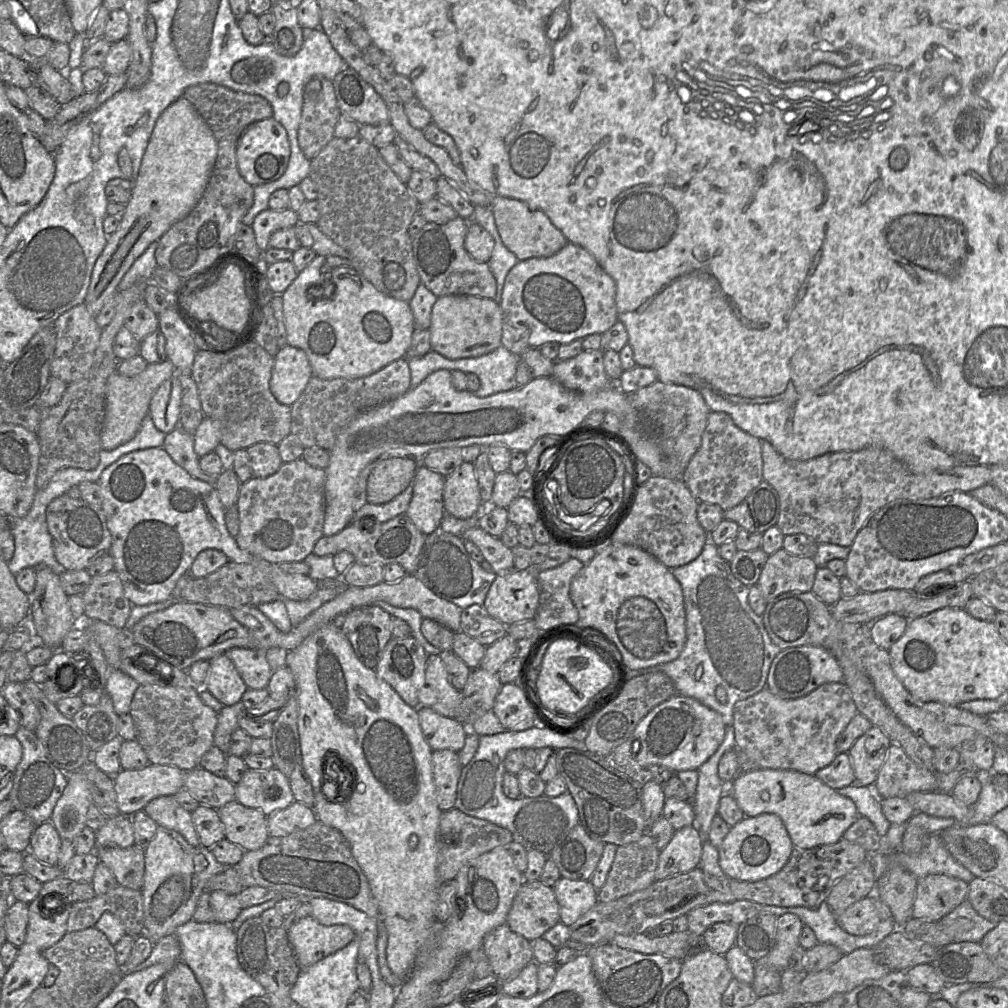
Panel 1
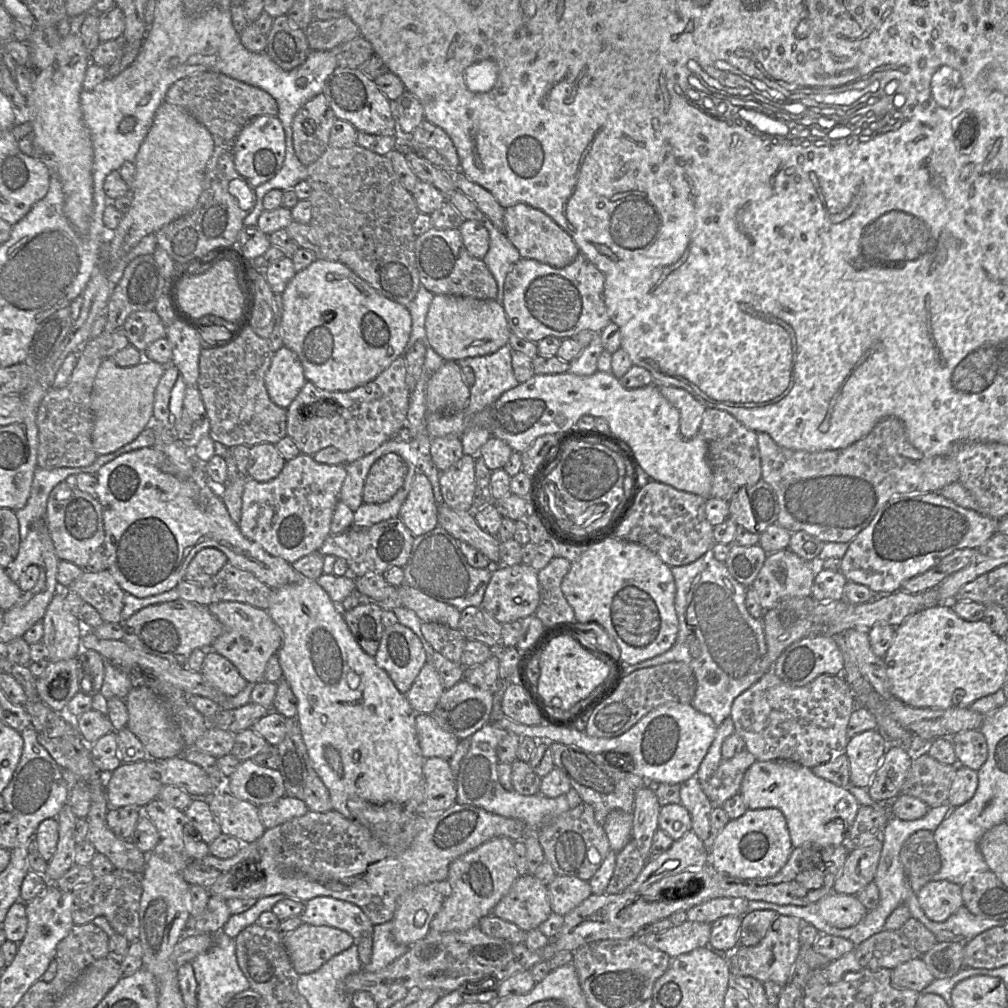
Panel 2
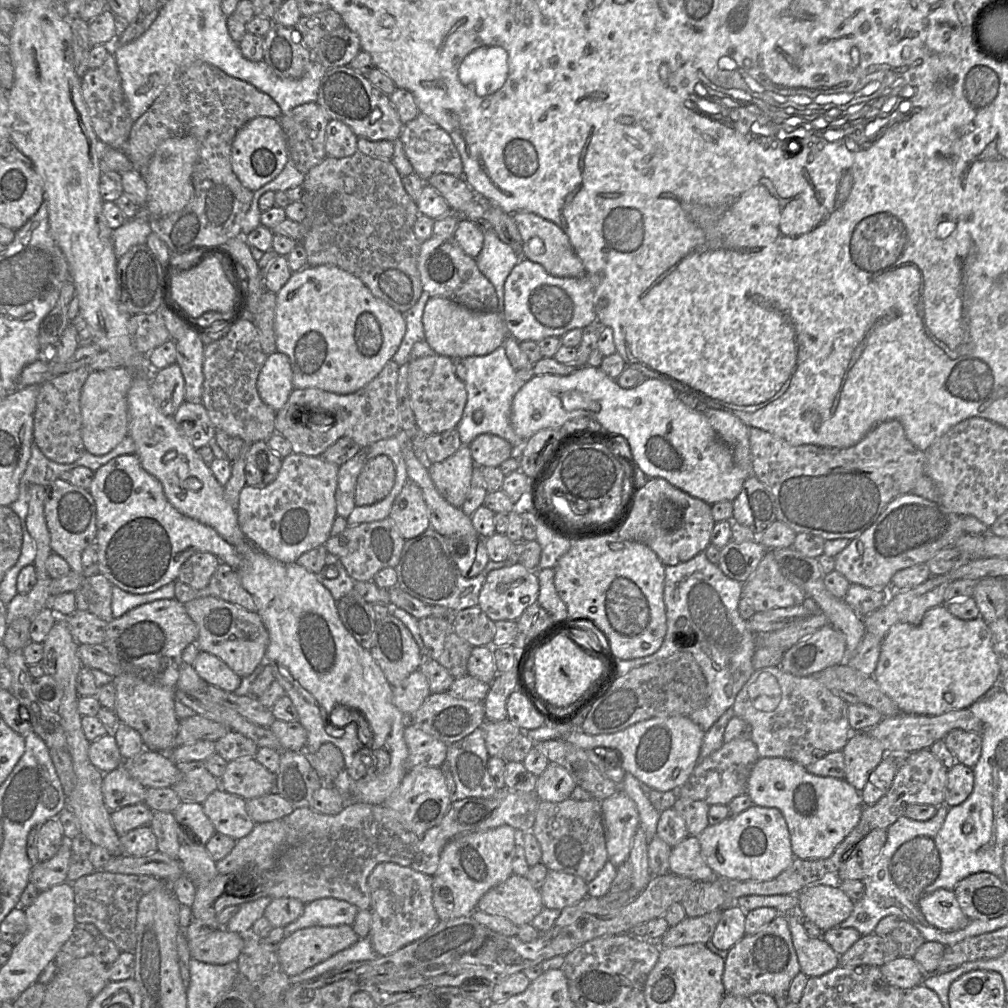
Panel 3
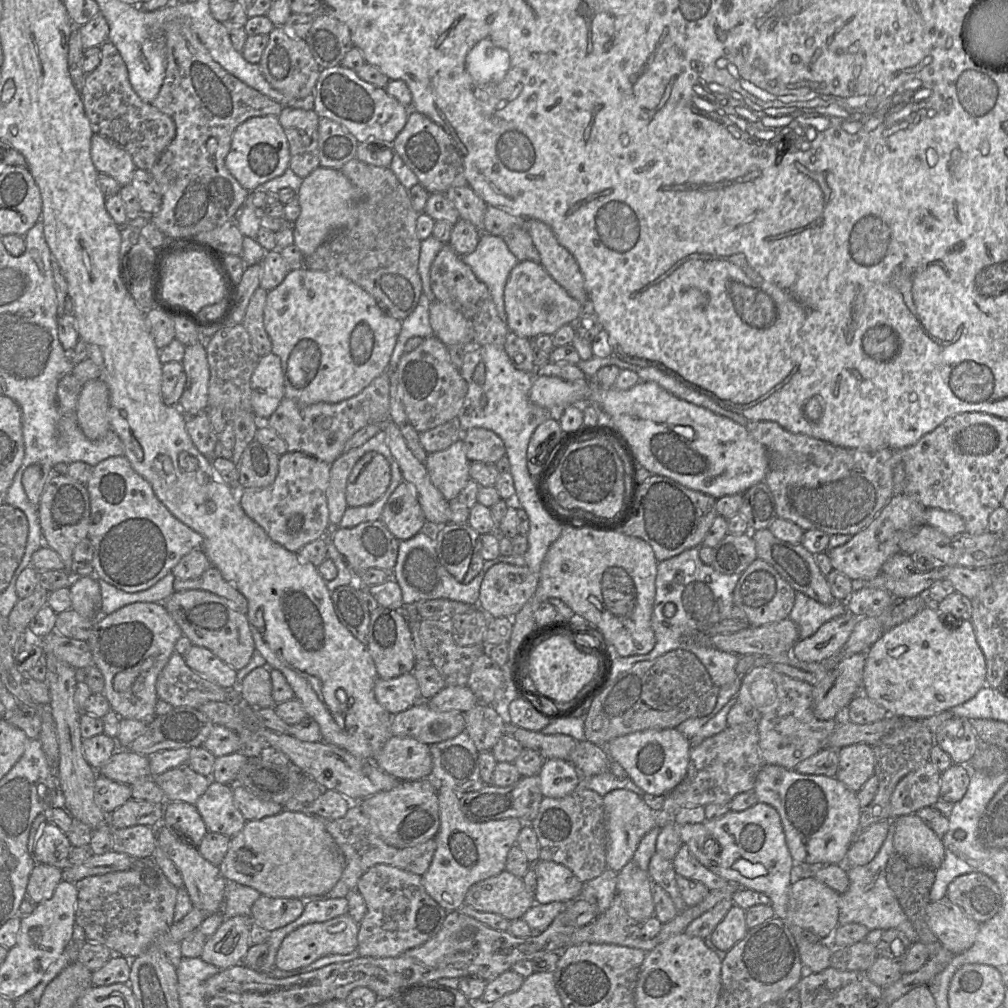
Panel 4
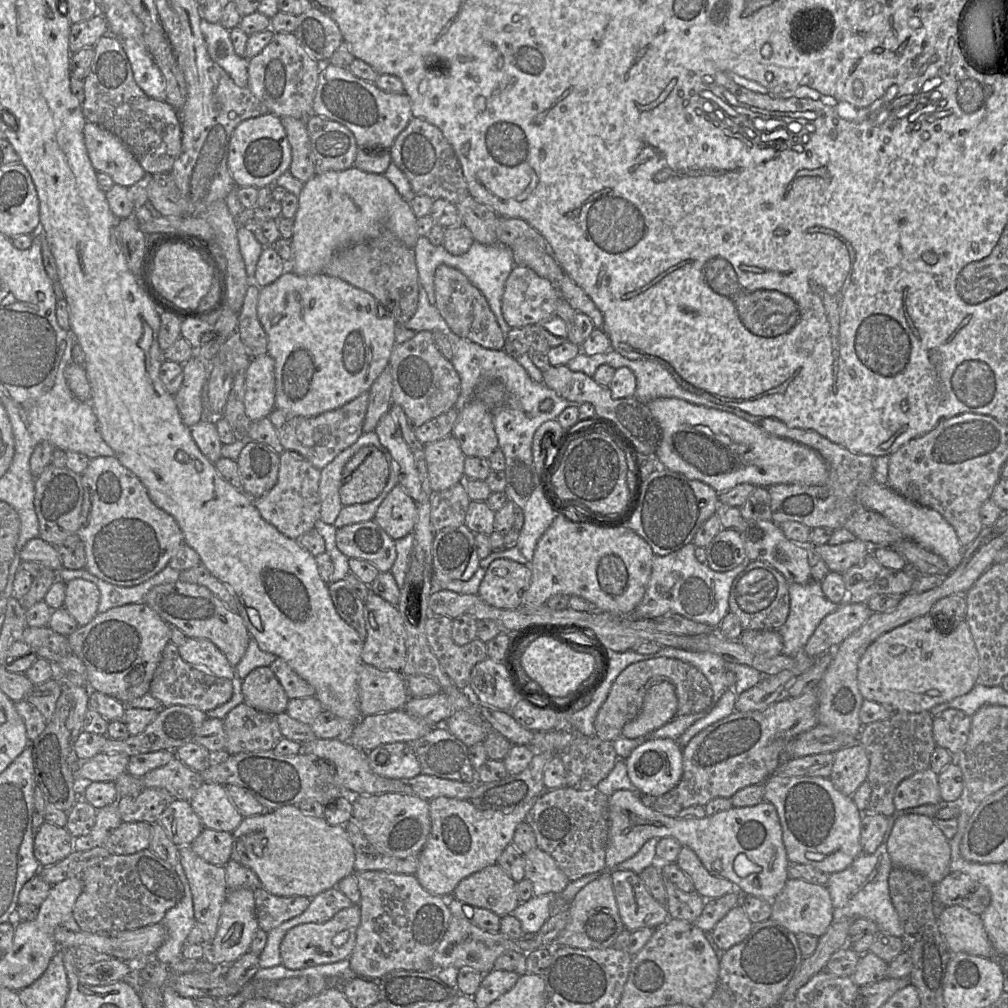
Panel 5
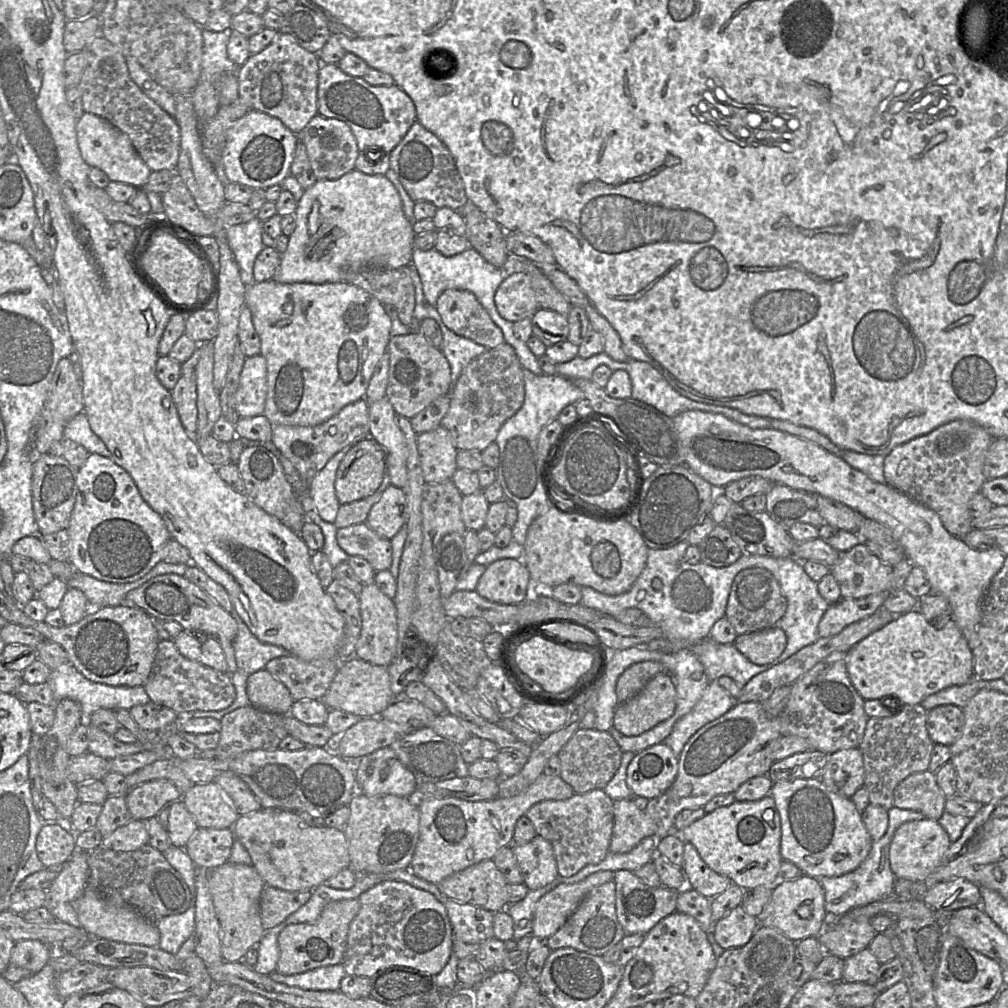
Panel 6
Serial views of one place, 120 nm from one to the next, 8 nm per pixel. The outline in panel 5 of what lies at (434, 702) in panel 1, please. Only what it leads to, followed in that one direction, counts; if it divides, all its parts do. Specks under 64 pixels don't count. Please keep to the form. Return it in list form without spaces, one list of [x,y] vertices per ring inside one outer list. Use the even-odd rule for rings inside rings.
[[[362,664],[357,684],[363,716],[402,709],[410,699],[407,680],[399,671],[379,670]]]

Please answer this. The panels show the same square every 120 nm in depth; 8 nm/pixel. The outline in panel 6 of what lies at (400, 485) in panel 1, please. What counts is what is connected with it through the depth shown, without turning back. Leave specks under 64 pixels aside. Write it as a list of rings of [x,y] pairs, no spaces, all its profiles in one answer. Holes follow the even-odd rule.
[[[369,436],[357,440],[340,461],[335,493],[340,504],[372,495],[382,483],[385,451]]]

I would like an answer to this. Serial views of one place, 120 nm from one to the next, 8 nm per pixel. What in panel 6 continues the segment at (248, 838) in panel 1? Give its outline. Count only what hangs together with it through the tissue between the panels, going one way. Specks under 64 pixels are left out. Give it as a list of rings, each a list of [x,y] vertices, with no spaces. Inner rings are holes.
[[[214,782],[193,784],[181,797],[199,828],[231,829],[239,815]]]

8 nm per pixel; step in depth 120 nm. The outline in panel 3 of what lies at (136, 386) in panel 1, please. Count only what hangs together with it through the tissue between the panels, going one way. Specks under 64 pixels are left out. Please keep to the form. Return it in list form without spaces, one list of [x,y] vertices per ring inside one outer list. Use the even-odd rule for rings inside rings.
[[[126,367],[91,371],[81,395],[82,440],[85,450],[95,456],[112,451],[128,436],[127,393],[133,380],[133,371]]]

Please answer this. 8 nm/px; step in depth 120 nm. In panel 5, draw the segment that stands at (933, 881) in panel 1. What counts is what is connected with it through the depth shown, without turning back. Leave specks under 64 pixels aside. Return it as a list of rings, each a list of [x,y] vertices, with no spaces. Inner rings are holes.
[[[947,906],[937,918],[937,924],[952,953],[995,958],[995,950],[981,916],[963,906]]]

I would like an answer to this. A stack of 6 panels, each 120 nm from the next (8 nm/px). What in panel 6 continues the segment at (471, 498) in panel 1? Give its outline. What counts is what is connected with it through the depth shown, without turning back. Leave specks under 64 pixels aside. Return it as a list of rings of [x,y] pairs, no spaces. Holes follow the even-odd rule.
[[[441,425],[417,434],[417,449],[425,483],[451,480],[457,470],[456,448],[449,432]]]

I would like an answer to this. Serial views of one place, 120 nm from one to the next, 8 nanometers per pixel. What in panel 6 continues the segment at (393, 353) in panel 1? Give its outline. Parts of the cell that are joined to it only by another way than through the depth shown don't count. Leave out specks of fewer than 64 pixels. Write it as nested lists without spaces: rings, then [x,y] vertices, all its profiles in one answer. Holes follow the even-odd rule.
[[[274,279],[254,282],[247,285],[245,304],[249,307],[252,321],[261,341],[261,355],[267,361],[268,392],[264,415],[273,425],[314,426],[325,422],[337,414],[345,405],[365,397],[366,389],[374,370],[386,350],[391,337],[391,319],[385,311],[384,305],[366,290],[346,281],[330,283],[280,283]]]

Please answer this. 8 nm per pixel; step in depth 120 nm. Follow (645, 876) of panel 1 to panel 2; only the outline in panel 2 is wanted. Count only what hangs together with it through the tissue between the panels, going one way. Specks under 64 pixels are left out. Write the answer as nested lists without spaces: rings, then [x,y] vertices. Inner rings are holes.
[[[630,842],[617,853],[616,866],[610,882],[606,888],[606,894],[618,894],[626,890],[639,876],[647,863],[639,852],[635,842]]]

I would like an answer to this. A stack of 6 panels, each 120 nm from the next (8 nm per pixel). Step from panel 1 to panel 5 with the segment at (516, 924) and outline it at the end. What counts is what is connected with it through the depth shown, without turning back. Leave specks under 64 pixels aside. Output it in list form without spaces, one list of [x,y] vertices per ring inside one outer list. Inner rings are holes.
[[[497,863],[461,880],[447,899],[491,910],[500,917],[511,914],[520,904],[517,882]]]

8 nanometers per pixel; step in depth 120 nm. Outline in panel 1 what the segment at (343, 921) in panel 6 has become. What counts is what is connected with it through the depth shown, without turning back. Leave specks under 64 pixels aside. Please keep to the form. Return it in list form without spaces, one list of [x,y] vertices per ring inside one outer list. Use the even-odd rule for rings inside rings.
[[[306,916],[288,929],[288,939],[301,968],[307,968],[348,945],[356,934],[346,924],[323,925]]]

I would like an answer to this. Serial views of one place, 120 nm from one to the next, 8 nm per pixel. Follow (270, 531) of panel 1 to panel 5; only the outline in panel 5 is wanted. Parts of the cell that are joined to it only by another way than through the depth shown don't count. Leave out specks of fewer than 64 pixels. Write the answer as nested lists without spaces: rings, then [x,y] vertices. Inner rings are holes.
[[[295,451],[280,454],[280,468],[275,486],[264,496],[254,499],[254,504],[265,521],[290,539],[299,538],[314,528],[320,519],[319,482],[321,470]]]

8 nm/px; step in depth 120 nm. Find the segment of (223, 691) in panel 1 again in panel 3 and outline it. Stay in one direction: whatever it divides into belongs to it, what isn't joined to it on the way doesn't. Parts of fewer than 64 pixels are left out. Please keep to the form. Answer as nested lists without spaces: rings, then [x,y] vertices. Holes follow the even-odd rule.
[[[200,651],[192,667],[208,685],[227,692],[234,692],[242,682],[242,678],[225,662],[207,652]]]

